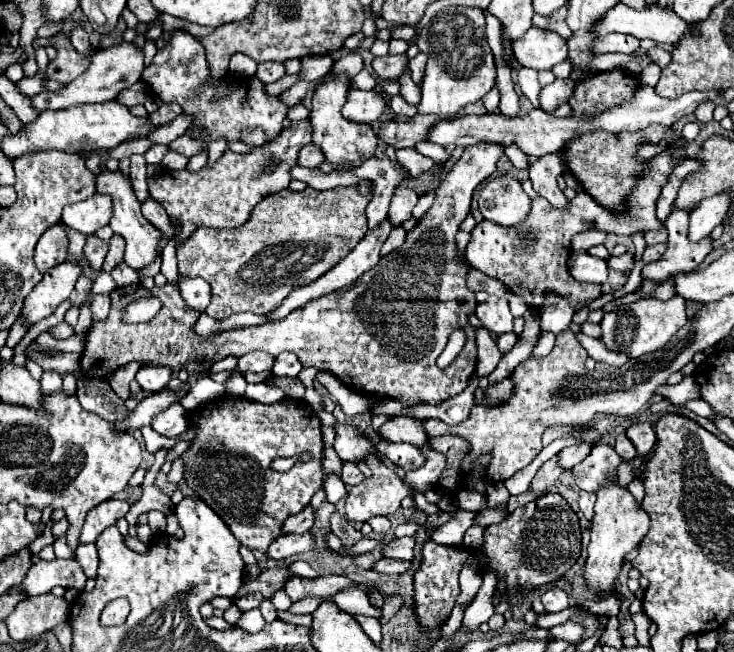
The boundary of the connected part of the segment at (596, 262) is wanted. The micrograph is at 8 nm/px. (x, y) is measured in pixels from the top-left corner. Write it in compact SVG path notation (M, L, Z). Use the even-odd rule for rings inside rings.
M573 252L569 256L569 272L579 282L597 282L603 284L607 280L607 262L601 258L595 258L587 252Z

